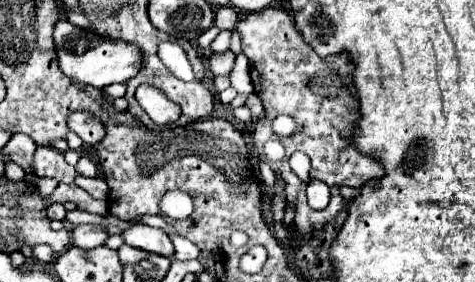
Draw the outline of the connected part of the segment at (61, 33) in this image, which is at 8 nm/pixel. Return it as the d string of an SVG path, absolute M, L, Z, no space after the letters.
M61 19L55 25L55 45L57 45L57 57L59 57L61 71L75 81L89 83L89 85L99 87L99 89L103 89L111 83L127 83L143 67L141 49L137 45L131 45L127 41L101 37L97 33L85 35L83 29L69 23L67 19Z

